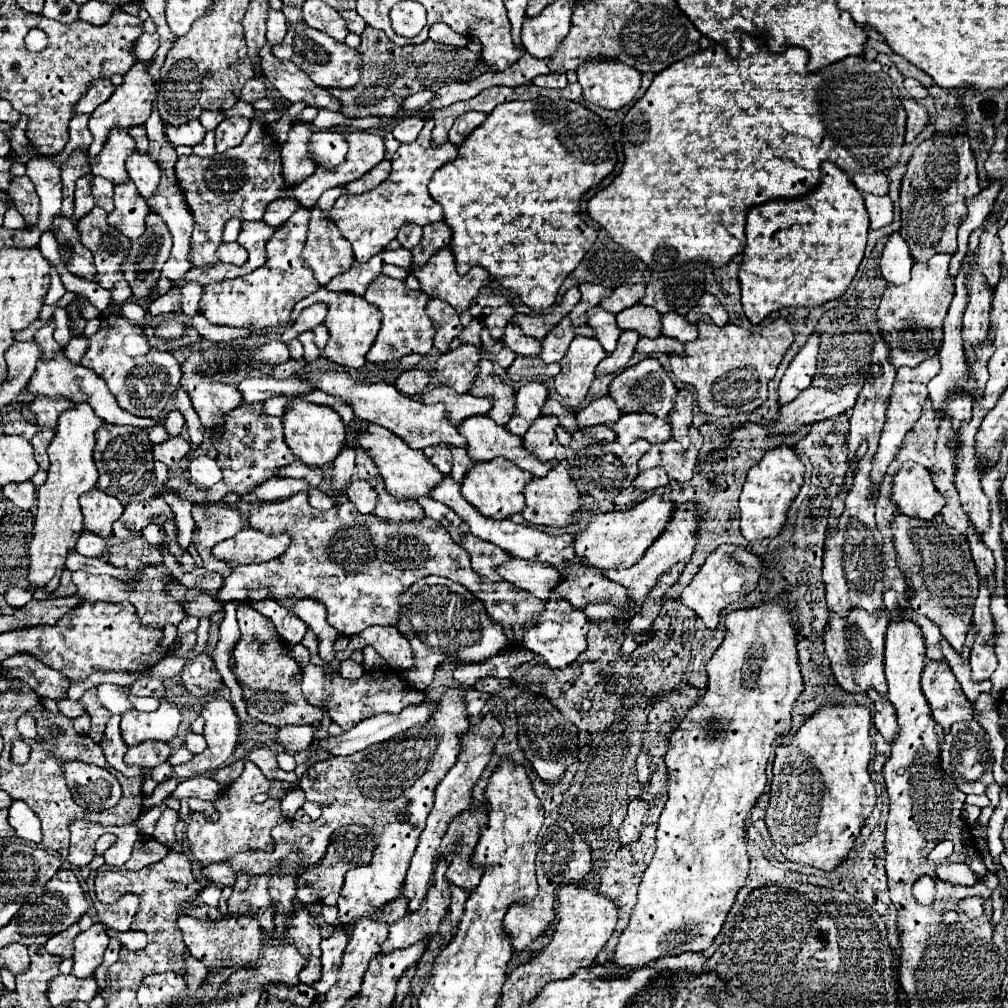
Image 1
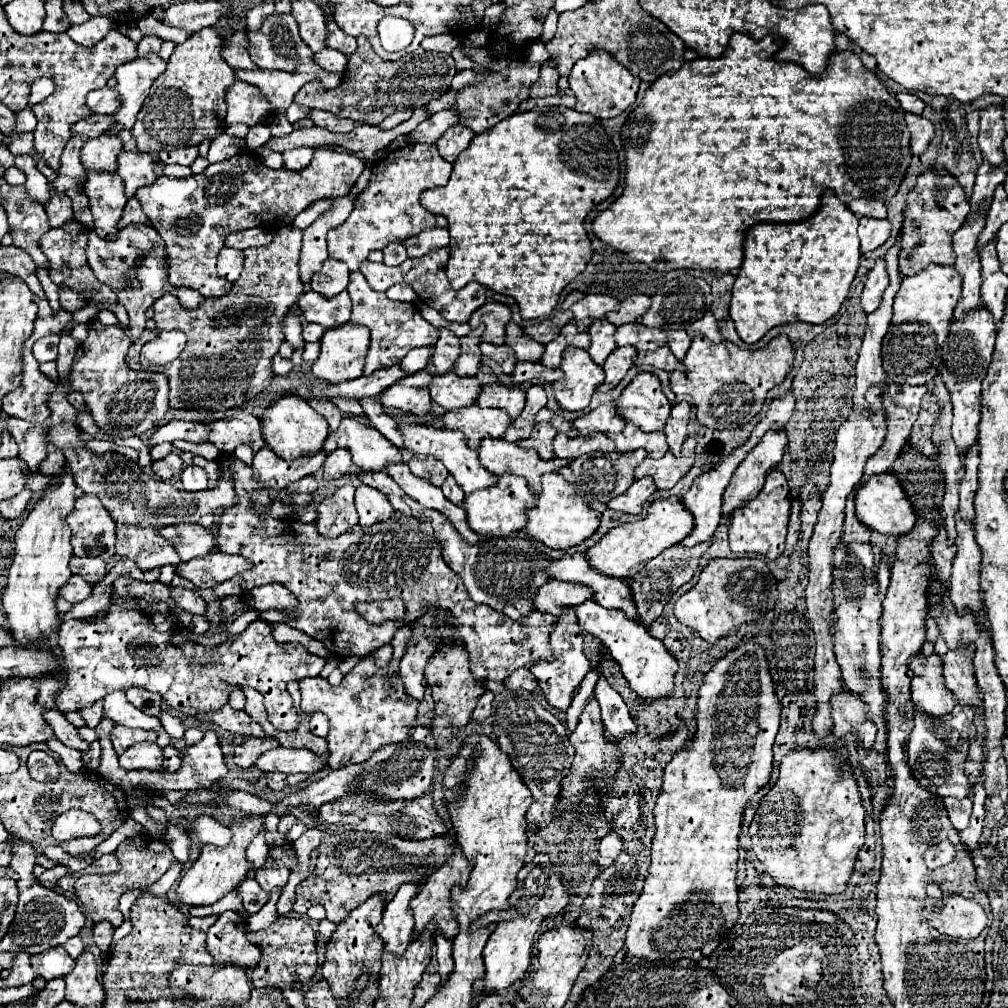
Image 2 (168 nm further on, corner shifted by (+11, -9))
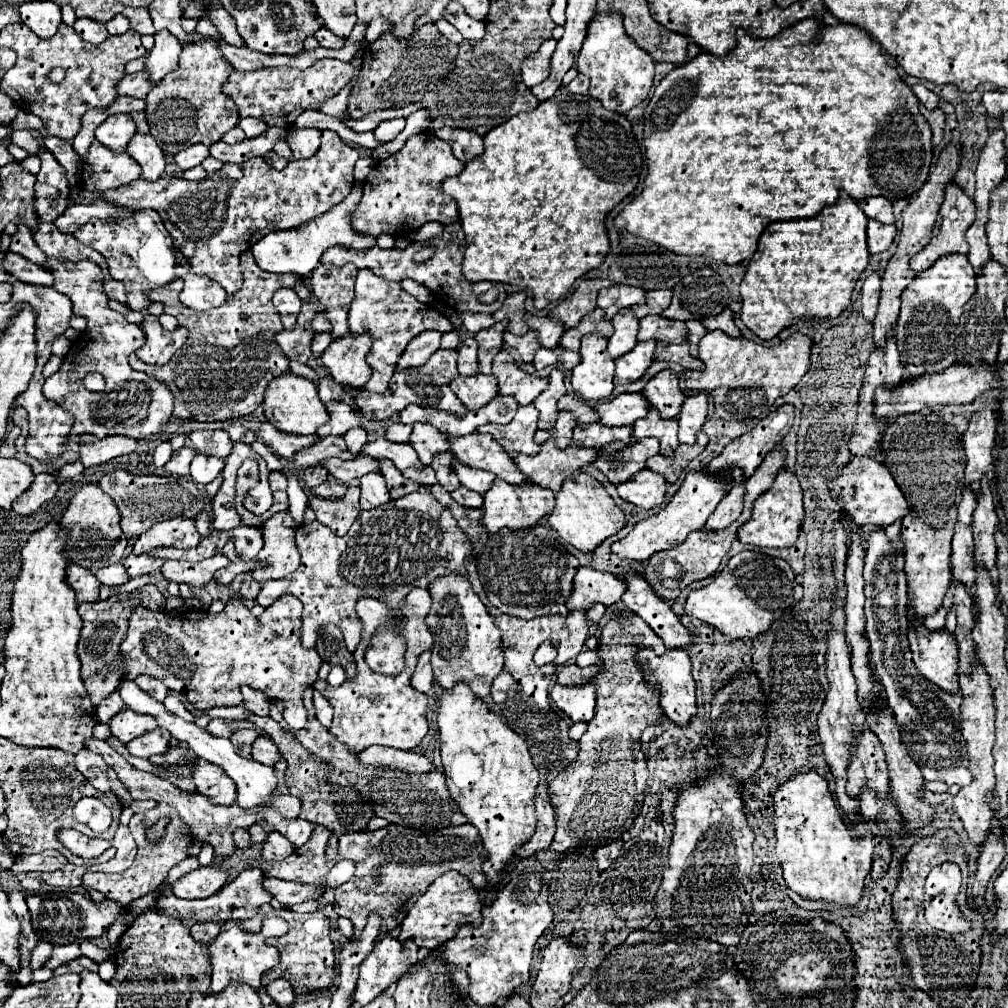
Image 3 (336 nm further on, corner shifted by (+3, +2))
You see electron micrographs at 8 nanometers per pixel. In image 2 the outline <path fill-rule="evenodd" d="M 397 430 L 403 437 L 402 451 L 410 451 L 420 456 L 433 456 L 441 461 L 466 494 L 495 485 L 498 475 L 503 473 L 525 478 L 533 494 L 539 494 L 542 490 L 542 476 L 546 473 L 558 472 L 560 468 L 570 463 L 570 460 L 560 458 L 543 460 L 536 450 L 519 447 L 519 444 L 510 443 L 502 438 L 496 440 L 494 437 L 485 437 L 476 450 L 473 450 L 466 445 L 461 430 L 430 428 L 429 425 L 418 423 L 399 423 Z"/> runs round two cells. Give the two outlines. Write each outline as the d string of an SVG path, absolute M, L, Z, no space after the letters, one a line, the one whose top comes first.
M399 423L397 430L403 437L402 451L410 451L420 456L433 456L441 461L466 494L489 488L490 485L497 483L498 476L481 465L476 450L466 445L466 439L461 430L430 428L429 425L418 423Z
M485 437L476 447L479 462L493 475L511 473L526 479L533 494L542 490L542 476L558 472L570 463L570 460L553 458L543 460L536 450L519 447L505 439Z

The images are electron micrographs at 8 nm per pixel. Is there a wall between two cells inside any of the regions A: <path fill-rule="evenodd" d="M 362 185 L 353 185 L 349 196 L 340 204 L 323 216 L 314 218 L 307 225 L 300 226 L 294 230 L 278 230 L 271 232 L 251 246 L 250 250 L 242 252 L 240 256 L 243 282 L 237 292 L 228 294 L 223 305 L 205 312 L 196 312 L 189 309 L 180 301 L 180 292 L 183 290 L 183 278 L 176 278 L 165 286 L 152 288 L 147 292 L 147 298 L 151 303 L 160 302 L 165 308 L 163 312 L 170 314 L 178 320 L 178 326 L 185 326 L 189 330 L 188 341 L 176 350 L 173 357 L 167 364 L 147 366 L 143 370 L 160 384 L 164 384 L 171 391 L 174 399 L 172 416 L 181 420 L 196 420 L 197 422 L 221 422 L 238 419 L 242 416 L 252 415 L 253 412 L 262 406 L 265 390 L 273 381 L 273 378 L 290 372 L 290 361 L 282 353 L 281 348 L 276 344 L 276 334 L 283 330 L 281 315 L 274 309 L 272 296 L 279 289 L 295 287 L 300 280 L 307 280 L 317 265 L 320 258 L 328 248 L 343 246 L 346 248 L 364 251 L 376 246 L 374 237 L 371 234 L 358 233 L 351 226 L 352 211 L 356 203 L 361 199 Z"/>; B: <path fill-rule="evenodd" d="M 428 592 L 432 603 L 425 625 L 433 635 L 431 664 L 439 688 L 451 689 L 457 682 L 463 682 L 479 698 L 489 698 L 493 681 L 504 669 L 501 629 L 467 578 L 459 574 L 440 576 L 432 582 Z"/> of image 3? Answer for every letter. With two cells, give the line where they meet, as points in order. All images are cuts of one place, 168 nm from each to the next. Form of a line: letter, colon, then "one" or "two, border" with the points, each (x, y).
A: two, border (250, 250), (254, 261), (263, 270), (274, 273), (292, 273), (301, 279)
B: one

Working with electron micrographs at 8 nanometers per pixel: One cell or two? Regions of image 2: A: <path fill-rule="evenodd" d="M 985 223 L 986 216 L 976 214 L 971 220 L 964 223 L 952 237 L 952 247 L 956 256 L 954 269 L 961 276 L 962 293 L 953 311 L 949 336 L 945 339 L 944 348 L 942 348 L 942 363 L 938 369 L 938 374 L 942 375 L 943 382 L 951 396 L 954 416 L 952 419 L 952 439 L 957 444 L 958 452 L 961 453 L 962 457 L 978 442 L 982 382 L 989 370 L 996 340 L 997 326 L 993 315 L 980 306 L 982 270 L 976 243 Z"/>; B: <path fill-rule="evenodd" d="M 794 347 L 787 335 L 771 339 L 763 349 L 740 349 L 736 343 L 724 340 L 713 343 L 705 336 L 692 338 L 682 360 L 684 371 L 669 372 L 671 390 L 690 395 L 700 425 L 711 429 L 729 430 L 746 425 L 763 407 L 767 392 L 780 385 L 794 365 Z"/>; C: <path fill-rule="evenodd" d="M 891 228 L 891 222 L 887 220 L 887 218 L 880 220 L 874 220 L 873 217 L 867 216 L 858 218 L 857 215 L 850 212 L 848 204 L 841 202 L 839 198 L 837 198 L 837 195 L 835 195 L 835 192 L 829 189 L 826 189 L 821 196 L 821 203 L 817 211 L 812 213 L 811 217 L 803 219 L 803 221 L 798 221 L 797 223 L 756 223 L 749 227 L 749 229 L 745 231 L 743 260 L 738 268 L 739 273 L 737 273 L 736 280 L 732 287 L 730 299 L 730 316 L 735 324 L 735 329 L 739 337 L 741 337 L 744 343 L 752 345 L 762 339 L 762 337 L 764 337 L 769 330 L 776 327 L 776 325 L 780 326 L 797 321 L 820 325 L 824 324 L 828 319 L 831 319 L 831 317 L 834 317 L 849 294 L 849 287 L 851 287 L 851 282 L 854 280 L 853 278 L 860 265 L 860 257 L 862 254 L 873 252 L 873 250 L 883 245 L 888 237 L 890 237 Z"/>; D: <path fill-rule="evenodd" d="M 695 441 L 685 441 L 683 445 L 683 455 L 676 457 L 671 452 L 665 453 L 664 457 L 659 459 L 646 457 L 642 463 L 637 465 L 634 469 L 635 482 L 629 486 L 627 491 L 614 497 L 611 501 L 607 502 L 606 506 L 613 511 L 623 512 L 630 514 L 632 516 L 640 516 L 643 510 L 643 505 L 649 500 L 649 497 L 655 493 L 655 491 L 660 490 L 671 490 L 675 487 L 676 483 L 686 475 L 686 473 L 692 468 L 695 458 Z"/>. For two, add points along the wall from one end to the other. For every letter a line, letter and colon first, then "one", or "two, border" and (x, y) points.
A: two, border (979, 307), (973, 308), (963, 318), (952, 320)
B: one
C: two, border (859, 218), (857, 236), (861, 254)
D: two, border (635, 480), (648, 475), (652, 478), (657, 489)

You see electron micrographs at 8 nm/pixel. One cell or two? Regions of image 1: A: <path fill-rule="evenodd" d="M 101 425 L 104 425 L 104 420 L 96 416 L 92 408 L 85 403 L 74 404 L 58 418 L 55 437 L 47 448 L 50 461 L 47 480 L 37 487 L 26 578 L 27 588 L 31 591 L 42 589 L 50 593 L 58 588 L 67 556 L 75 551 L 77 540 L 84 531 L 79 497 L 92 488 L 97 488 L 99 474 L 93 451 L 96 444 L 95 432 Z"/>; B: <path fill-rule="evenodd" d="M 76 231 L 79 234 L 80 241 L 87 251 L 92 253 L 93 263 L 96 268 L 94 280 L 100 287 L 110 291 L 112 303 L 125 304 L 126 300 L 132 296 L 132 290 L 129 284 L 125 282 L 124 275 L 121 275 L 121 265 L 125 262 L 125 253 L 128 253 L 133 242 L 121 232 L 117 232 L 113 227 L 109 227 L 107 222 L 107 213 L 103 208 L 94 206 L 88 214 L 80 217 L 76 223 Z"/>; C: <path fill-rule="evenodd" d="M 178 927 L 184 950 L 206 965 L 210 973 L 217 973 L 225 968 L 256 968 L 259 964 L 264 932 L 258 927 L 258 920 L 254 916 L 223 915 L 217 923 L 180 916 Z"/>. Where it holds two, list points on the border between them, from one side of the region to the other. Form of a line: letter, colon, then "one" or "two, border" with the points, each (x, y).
A: one
B: one
C: one

